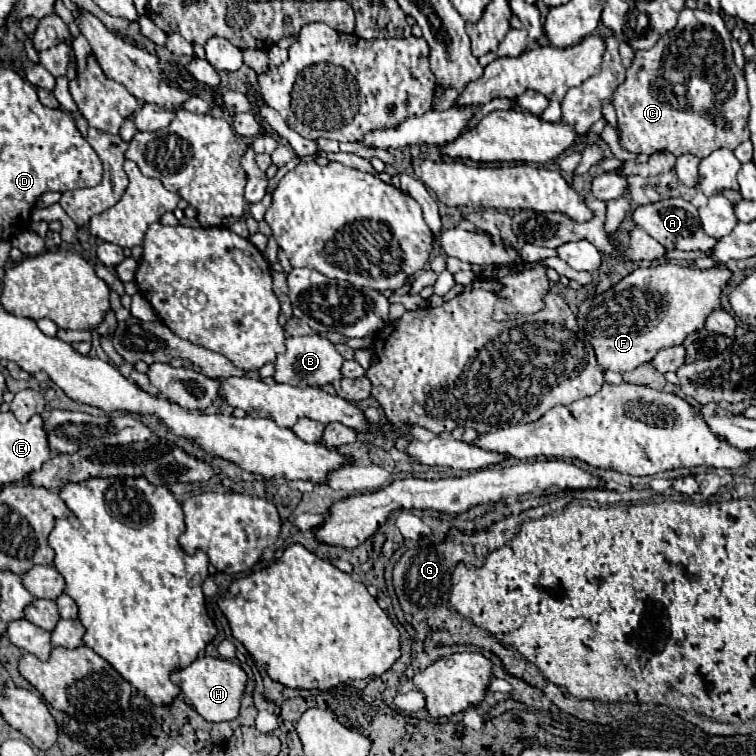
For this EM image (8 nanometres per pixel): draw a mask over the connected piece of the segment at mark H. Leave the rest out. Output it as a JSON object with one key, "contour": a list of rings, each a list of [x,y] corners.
{"contour":[[[200,656],[190,666],[172,674],[172,682],[182,690],[182,694],[192,702],[192,708],[208,722],[234,720],[240,710],[242,694],[246,688],[246,672],[224,658]]]}

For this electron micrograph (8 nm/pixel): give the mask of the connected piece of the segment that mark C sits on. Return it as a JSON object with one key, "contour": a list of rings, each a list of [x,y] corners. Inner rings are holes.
{"contour":[[[684,8],[678,16],[678,24],[674,30],[662,36],[654,48],[638,50],[632,66],[626,72],[626,82],[620,84],[614,92],[614,108],[618,114],[618,126],[622,132],[620,146],[634,154],[646,154],[646,156],[668,150],[674,156],[694,154],[698,158],[704,158],[718,148],[734,150],[738,144],[746,142],[750,138],[750,130],[746,124],[748,112],[750,112],[748,88],[746,88],[746,80],[742,72],[734,64],[730,42],[732,42],[732,36],[720,14],[698,10],[698,8],[696,10]],[[678,56],[684,58],[682,66],[676,66],[672,62]],[[672,66],[674,66],[674,76],[676,76],[674,80],[682,80],[682,84],[680,86],[654,86],[654,82],[660,80],[660,72],[664,70],[668,72]]]}

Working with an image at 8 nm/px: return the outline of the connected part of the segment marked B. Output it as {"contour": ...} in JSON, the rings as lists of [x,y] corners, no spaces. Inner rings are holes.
{"contour":[[[312,332],[308,336],[286,336],[286,352],[278,354],[276,362],[274,362],[274,380],[278,384],[290,384],[290,386],[310,386],[310,388],[324,388],[326,384],[332,384],[336,380],[342,378],[340,366],[344,364],[344,358],[340,356],[340,352],[336,350],[336,346]]]}

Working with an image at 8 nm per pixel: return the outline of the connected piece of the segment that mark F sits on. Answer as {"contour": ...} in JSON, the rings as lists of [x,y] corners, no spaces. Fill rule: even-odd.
{"contour":[[[676,264],[638,268],[608,292],[584,300],[578,312],[578,326],[588,334],[604,370],[634,370],[650,362],[658,350],[678,346],[688,334],[702,330],[708,314],[720,308],[720,294],[730,280],[732,272],[718,264],[706,270]]]}

